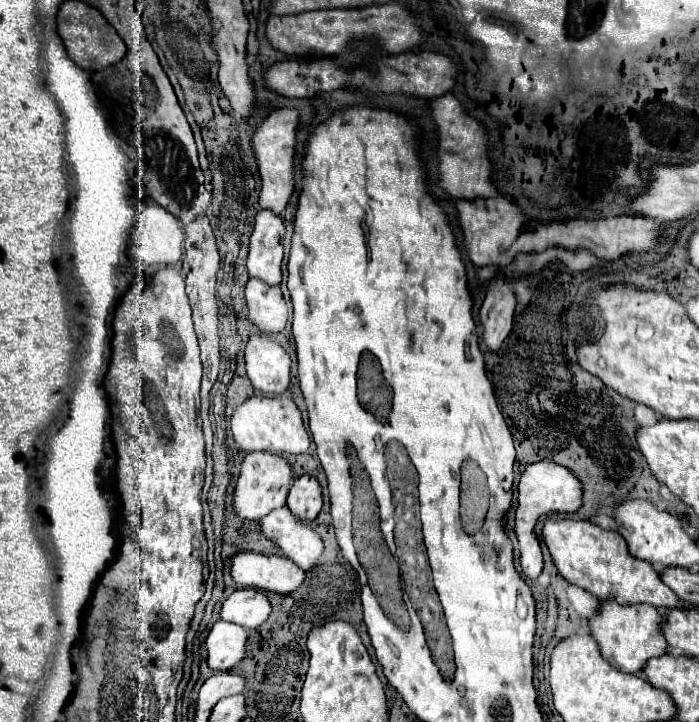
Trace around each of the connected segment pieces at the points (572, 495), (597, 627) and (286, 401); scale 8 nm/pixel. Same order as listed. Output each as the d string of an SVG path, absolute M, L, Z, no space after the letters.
M550 460L528 464L524 468L520 476L520 484L518 484L518 510L516 510L514 532L518 538L518 546L520 546L520 566L528 578L536 580L538 574L542 572L542 552L540 552L540 544L534 534L536 520L548 512L576 512L582 504L580 498L582 498L580 482L568 468L556 462L550 462Z
M602 600L600 608L588 618L590 636L596 640L602 656L618 670L636 674L644 668L644 662L666 654L666 640L662 638L662 622L664 616L648 604L618 604L616 600Z
M252 396L246 402L242 402L234 414L232 414L232 434L234 442L246 450L262 450L262 452L272 452L272 454L284 454L284 456L294 456L302 454L310 446L310 434L304 428L302 414L294 400L286 396Z

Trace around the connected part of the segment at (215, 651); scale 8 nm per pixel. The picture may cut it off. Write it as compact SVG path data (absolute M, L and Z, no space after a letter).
M218 620L206 638L208 668L214 672L234 668L246 656L246 638L248 634L242 626Z

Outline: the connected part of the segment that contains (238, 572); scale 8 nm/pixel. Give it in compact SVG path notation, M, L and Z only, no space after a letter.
M238 552L232 556L232 580L242 588L256 588L264 592L290 594L294 592L306 572L284 556L266 556L254 552Z

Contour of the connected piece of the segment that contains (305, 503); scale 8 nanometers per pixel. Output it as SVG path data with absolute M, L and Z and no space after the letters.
M300 476L290 488L288 508L302 520L314 520L322 508L322 490L314 476Z

